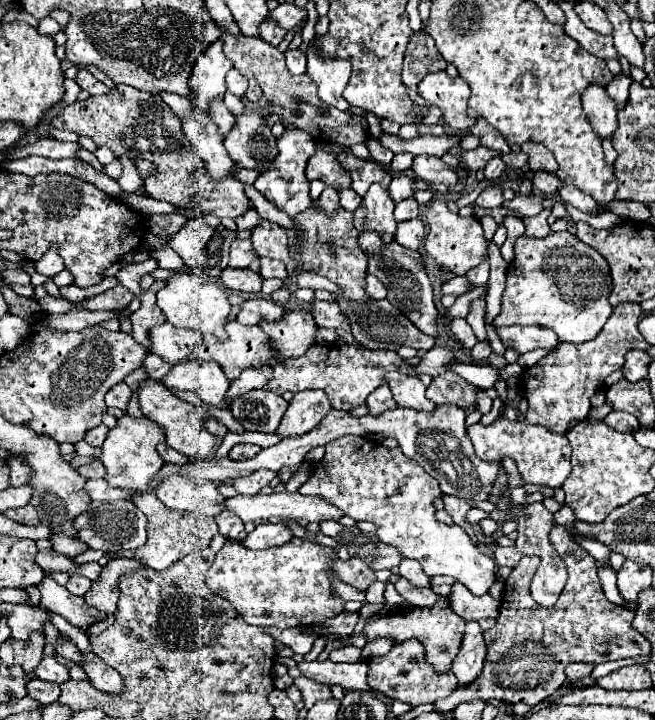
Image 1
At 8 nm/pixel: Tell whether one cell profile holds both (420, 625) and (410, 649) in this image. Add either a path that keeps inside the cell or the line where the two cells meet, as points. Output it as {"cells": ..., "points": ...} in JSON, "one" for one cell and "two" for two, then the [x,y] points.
{"cells":"two","points":[[396,642],[402,642],[411,638],[418,639],[425,649],[428,663],[433,665],[436,671],[444,672],[451,670]]}

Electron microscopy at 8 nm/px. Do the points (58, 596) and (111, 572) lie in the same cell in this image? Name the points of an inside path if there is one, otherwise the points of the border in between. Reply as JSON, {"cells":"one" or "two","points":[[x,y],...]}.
{"cells":"two","points":[[84,598],[86,600],[86,603],[90,604],[90,607],[98,608],[100,611],[103,611],[107,616]]}

